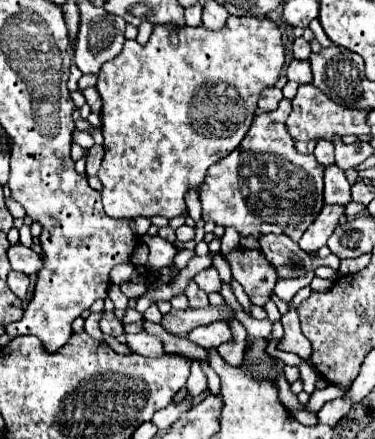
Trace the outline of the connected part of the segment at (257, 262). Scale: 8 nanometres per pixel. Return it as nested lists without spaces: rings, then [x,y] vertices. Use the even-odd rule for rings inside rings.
[[[239,247],[227,257],[227,261],[231,265],[233,277],[243,285],[251,303],[265,305],[277,283],[277,273],[269,265],[265,255],[261,251]]]

